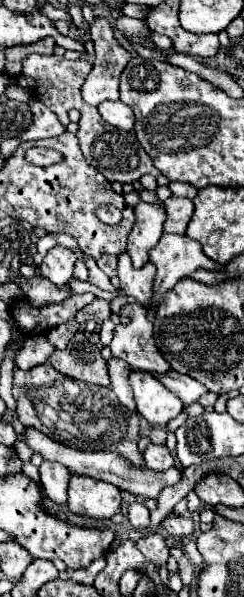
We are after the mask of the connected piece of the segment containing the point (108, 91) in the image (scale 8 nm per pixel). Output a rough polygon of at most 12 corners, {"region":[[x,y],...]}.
{"region":[[106,18],[90,24],[96,58],[82,84],[90,106],[118,100],[130,54]]}

